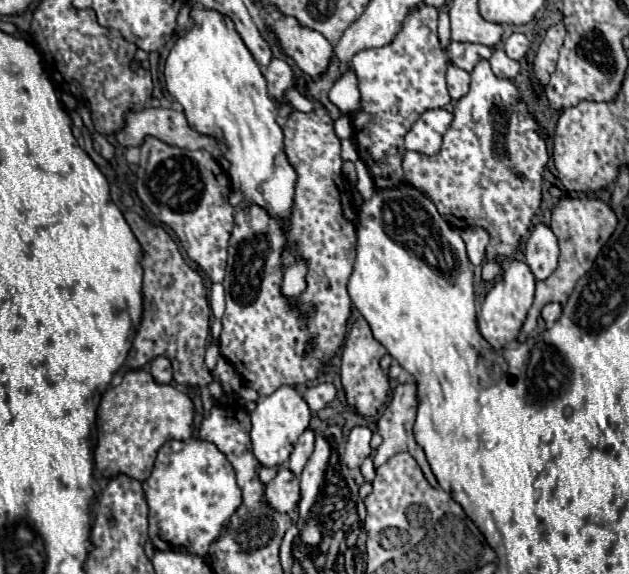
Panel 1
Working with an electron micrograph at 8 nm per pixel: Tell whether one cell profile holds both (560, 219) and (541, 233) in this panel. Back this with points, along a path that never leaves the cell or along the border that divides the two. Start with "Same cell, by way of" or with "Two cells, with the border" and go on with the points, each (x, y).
Two cells, with the border (536, 281), (546, 280), (556, 270), (556, 265), (558, 265), (558, 259), (560, 254), (558, 238), (555, 236), (555, 233), (551, 230), (550, 226)

